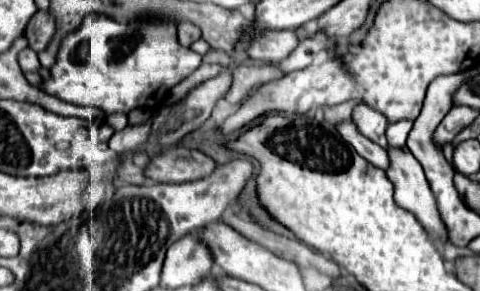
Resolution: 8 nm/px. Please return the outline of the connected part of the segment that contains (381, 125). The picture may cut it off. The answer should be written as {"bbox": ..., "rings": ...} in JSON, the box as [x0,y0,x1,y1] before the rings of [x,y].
{"bbox":[352,104,388,148],"rings":[[[358,104],[352,110],[352,120],[356,122],[358,130],[370,138],[372,142],[380,144],[382,148],[386,148],[386,128],[388,128],[388,120],[384,114],[376,112],[374,108],[368,108],[368,104]]]}

